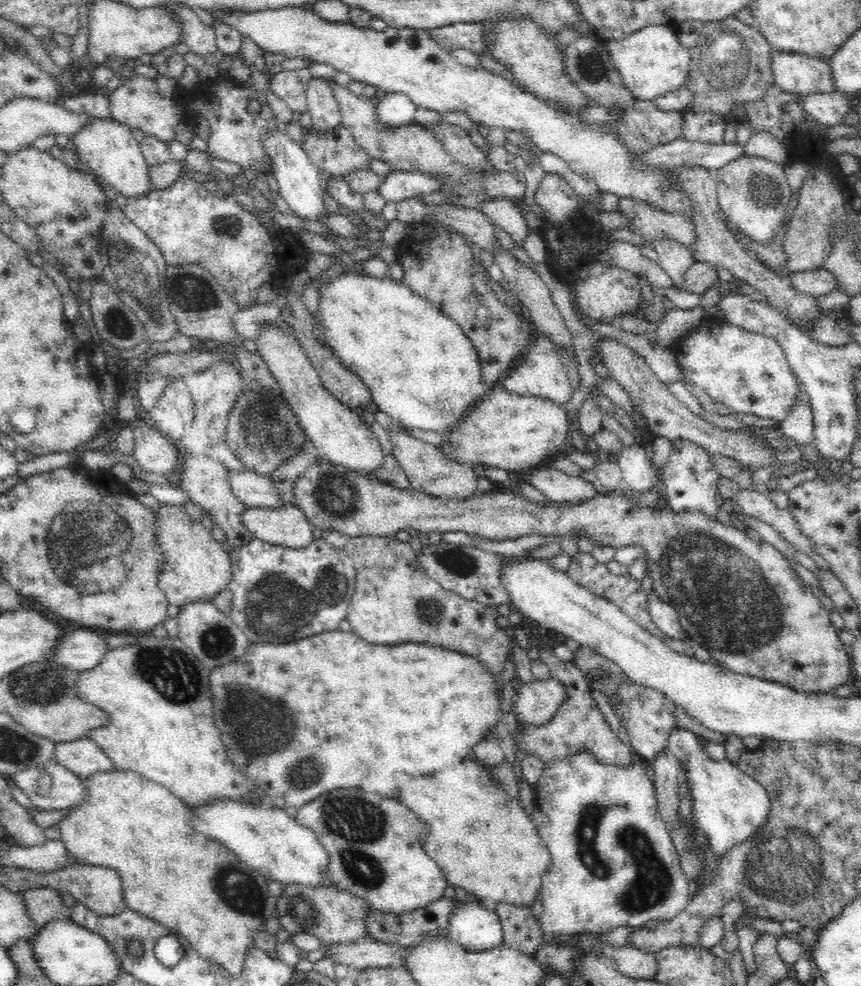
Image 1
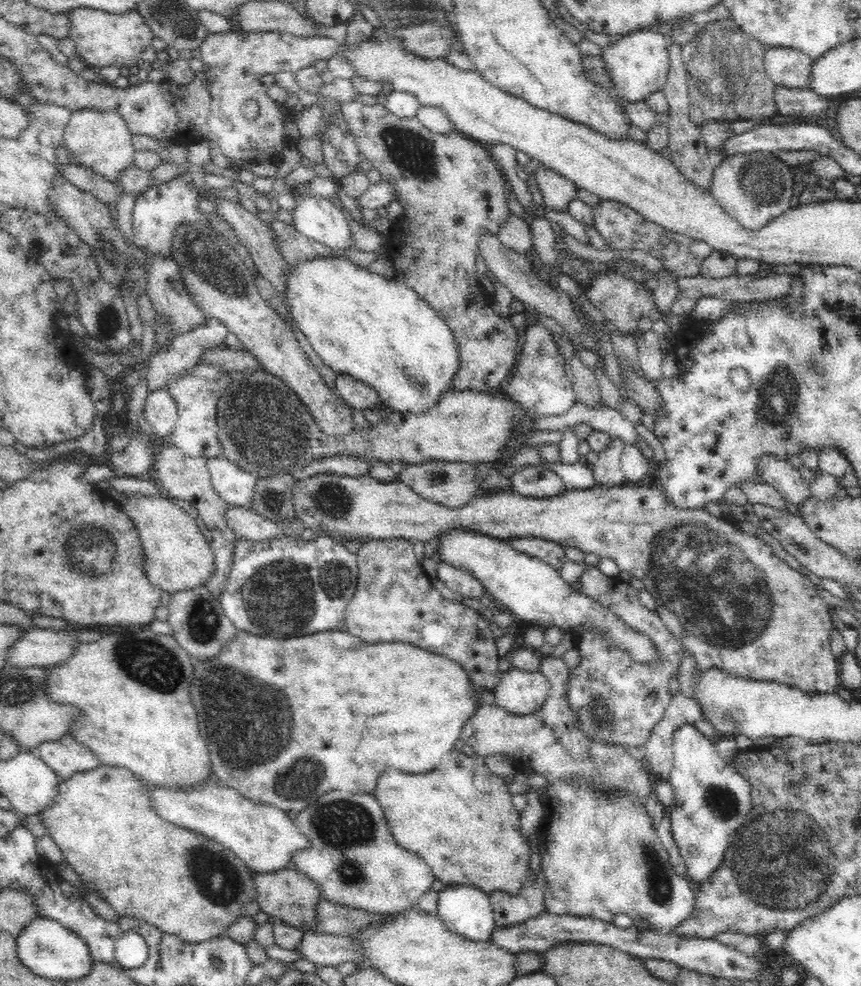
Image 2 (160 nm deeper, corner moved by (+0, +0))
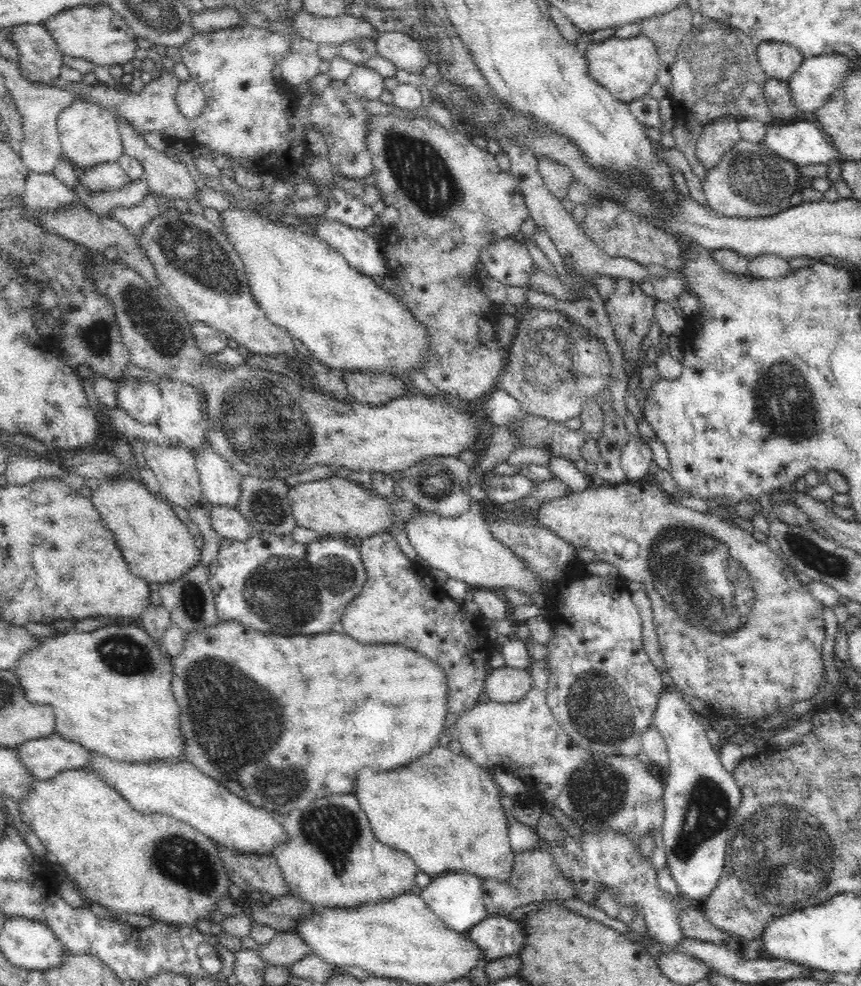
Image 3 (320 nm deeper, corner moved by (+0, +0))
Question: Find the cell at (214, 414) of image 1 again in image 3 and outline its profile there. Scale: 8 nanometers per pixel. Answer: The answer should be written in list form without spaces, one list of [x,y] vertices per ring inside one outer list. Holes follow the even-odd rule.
[[[164,379],[157,384],[160,394],[163,397],[163,411],[156,424],[161,432],[177,445],[197,450],[209,449],[208,428],[210,420],[202,418],[202,408],[200,404],[200,394],[190,384],[184,384],[179,380]]]

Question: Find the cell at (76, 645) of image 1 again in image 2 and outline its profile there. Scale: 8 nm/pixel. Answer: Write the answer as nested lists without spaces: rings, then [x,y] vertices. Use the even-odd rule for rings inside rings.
[[[32,626],[20,642],[16,642],[10,650],[10,667],[38,666],[44,669],[58,666],[60,661],[74,656],[78,642],[67,629],[54,631]]]

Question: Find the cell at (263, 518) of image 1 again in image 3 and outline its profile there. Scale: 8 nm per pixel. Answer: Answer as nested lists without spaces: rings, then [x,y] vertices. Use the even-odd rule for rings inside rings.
[[[213,506],[210,511],[212,528],[220,538],[243,541],[253,532],[248,521],[235,509],[235,507]]]

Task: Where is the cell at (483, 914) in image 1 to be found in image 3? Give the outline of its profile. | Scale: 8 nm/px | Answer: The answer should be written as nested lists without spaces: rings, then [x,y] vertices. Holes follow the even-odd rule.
[[[446,872],[446,874],[431,877],[430,883],[421,888],[420,898],[444,922],[446,928],[453,932],[470,932],[472,927],[489,916],[483,901],[481,878],[466,872]]]

